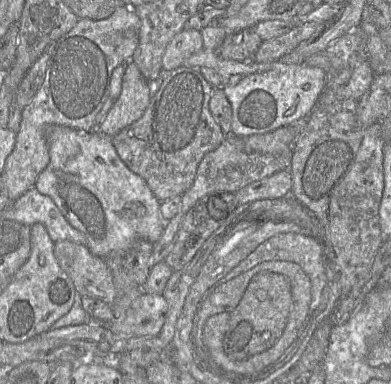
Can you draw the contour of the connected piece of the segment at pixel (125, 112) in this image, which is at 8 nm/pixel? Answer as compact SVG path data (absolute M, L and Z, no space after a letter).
M127 62L120 96L115 100L105 120L96 129L113 137L142 117L150 102L150 88L136 64Z

